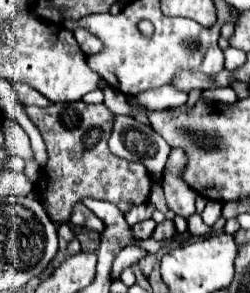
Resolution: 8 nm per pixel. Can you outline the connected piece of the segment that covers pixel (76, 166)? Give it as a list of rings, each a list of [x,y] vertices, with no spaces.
[[[68,102],[68,104],[50,104],[46,108],[24,106],[28,118],[40,130],[46,148],[48,148],[48,166],[40,170],[38,192],[42,204],[46,206],[50,218],[58,224],[68,222],[72,206],[84,196],[112,202],[126,214],[132,206],[144,204],[150,198],[152,176],[142,162],[128,162],[108,148],[108,138],[112,134],[114,114],[106,104],[86,104],[86,102]]]

